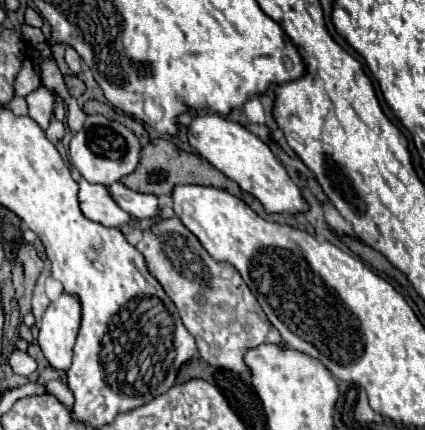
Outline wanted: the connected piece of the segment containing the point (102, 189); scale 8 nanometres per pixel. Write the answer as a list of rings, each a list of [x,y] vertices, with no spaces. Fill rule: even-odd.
[[[81,180],[79,182],[79,202],[81,202],[81,212],[89,220],[99,222],[107,228],[111,226],[121,228],[131,222],[131,214],[127,214],[125,210],[117,206],[107,186],[89,184],[87,180]]]

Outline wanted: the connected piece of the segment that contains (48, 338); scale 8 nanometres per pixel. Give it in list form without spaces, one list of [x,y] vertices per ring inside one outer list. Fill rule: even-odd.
[[[61,294],[45,310],[39,328],[39,346],[53,368],[67,370],[71,366],[79,324],[81,304],[75,294]]]

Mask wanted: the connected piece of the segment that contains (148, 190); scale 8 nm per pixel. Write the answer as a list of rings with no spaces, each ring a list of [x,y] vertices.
[[[153,140],[149,142],[143,152],[141,152],[141,160],[139,160],[139,168],[135,172],[131,172],[131,176],[123,176],[121,184],[125,184],[127,188],[135,190],[135,192],[143,192],[143,194],[155,194],[155,196],[161,196],[161,194],[171,194],[173,188],[177,184],[199,184],[199,186],[215,186],[215,188],[221,188],[233,196],[243,196],[241,188],[231,180],[227,178],[223,172],[219,172],[215,166],[211,166],[205,158],[201,156],[195,156],[195,154],[189,154],[189,152],[183,152],[179,150],[173,142],[169,140]]]

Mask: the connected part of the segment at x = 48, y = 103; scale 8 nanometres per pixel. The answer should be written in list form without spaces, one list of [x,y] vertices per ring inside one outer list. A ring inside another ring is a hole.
[[[43,84],[31,92],[27,96],[27,104],[29,104],[29,116],[43,128],[47,130],[49,120],[53,116],[53,104],[55,104],[55,96],[49,88],[45,88]]]

